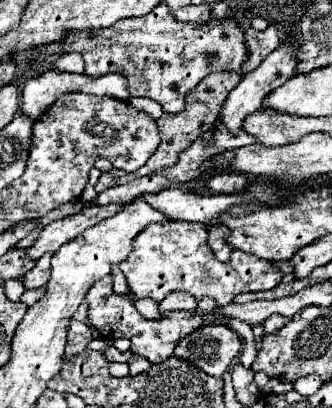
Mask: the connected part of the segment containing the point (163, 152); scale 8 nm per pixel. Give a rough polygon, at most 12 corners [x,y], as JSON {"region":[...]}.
{"region":[[210,73],[176,115],[156,121],[160,145],[134,173],[102,173],[96,193],[178,163],[218,119],[238,73]]}

